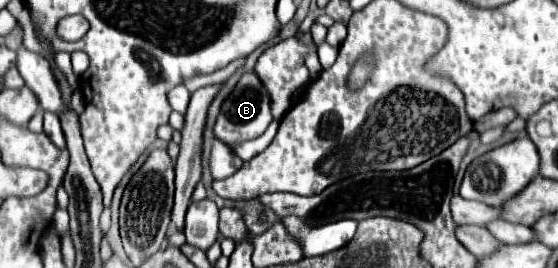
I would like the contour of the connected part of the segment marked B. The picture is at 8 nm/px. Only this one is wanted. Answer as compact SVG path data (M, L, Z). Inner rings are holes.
M244 73L240 81L236 83L234 91L222 103L220 115L214 125L214 135L226 145L232 145L232 141L246 141L246 139L260 137L272 121L274 119L272 119L272 109L270 109L270 95L266 87L260 83L256 73Z

